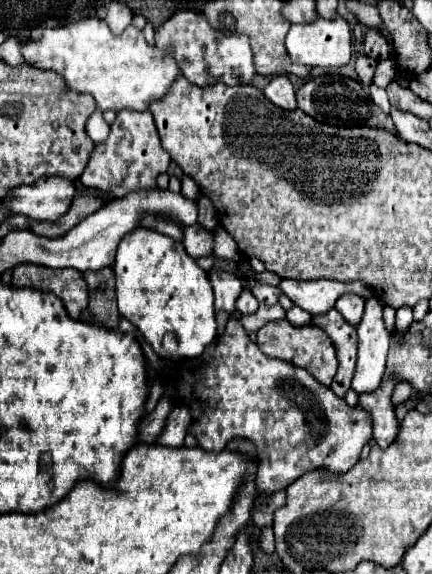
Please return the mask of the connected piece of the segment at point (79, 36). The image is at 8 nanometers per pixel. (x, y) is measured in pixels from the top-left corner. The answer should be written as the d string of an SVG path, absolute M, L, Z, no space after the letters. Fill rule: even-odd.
M98 17L44 29L38 41L22 43L20 51L26 65L42 71L56 71L64 77L70 91L92 95L100 111L146 111L148 103L160 99L180 75L176 61L162 53L162 49L150 47L140 29L130 25L122 35L112 35L106 21Z

